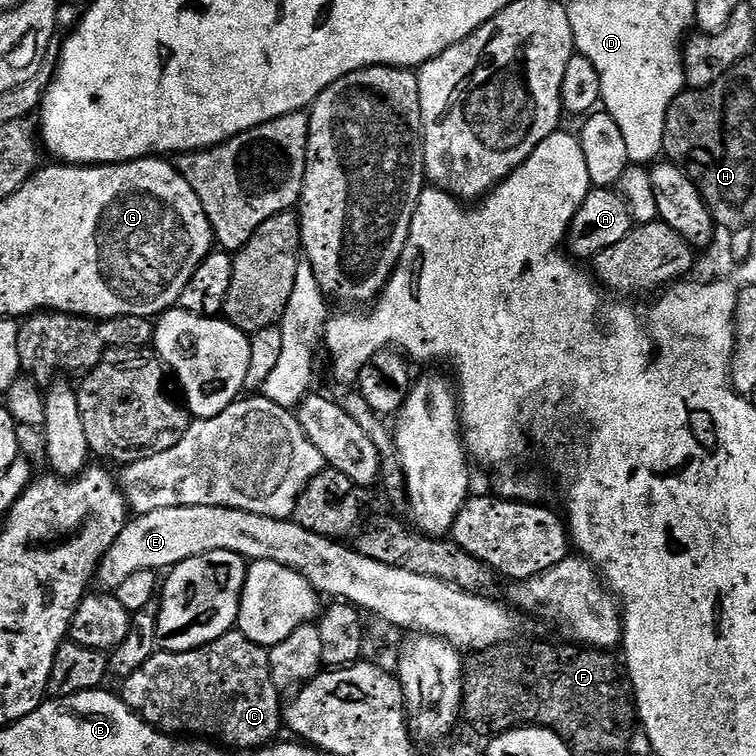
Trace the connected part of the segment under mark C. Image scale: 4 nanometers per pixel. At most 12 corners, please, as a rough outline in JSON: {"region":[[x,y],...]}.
{"region":[[239,630],[158,650],[124,704],[169,736],[271,745],[282,693]]}

